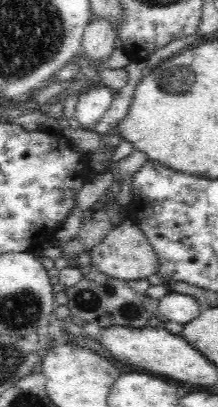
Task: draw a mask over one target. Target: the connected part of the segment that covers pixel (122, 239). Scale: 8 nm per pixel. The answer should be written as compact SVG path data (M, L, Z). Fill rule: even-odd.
M123 221L117 225L110 233L107 233L103 242L99 242L98 245L89 249L88 253L90 254L89 267L91 269L125 282L147 279L149 275L156 273L156 269L158 269L156 252L148 244L142 230L130 221Z

